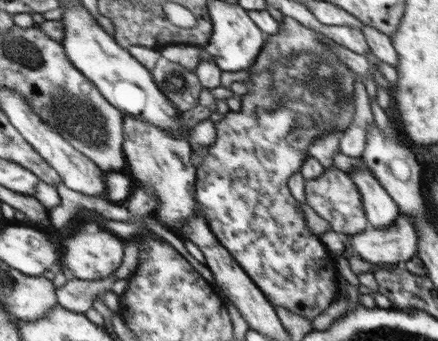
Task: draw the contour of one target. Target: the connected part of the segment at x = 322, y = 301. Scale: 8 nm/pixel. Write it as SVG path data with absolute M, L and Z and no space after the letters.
M283 17L280 25L281 29L277 34L268 35L266 49L259 54L254 68L249 69L251 71L251 79L243 81L248 85L250 91L242 96L241 110L237 113L229 111L225 114L222 121L215 123L215 129L217 129L215 143L205 149L199 163L196 165L197 191L195 194L196 201L199 203L199 209L208 218L208 222L211 225L210 228L213 230L215 237L237 259L238 265L258 284L259 289L262 289L262 292L275 305L275 308L279 306L286 307L313 321L314 318L325 312L337 300L343 273L339 272L339 259L336 257L336 254L332 253L331 249L327 249L327 241L323 241L323 236L310 229L309 217L307 217L306 210L302 208L304 201L299 201L294 196L294 193L291 193L290 177L295 172L300 171L303 160L309 156L309 147L313 141L333 131L340 131L341 133L345 129L349 129L354 123L355 113L358 113L356 87L359 73L351 69L350 66L344 65L343 59L339 58L339 54L335 54L335 50L331 49L331 46L326 45L327 41L331 41L328 37L304 27L291 17Z

